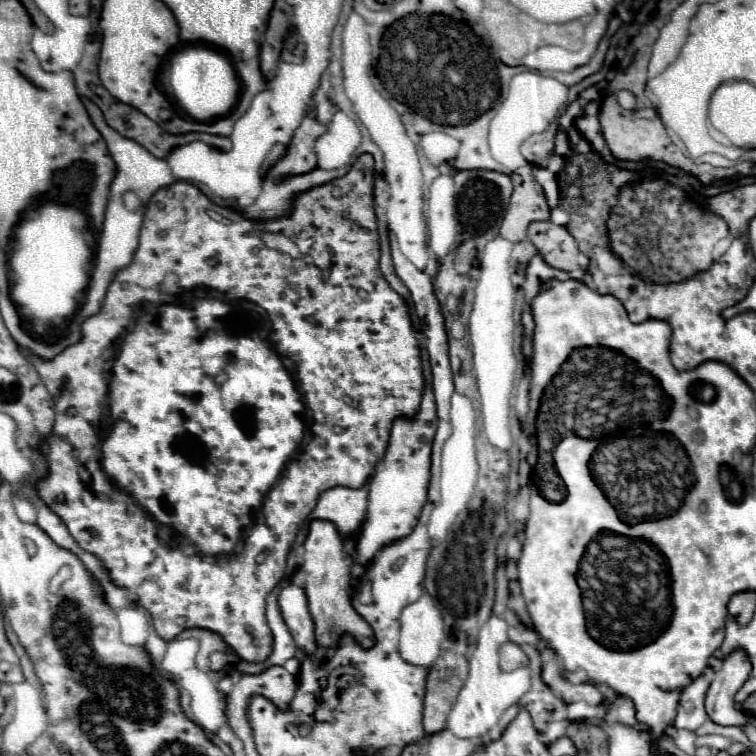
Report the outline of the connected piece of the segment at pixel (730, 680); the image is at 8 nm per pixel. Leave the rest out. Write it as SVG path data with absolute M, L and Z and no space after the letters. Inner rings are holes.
M737 649L737 653L729 653L723 661L723 669L715 673L711 687L707 691L705 709L709 719L721 725L747 725L747 717L743 711L735 709L735 693L749 679L749 661L745 661L745 653Z

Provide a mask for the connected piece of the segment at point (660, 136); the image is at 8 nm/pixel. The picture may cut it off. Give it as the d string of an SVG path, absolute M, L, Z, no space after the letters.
M601 111L599 115L599 123L601 123L601 131L603 131L603 137L611 149L611 153L617 157L617 159L655 159L655 161L665 161L673 167L679 167L695 177L699 177L703 183L709 185L709 181L717 181L717 167L713 169L701 169L701 163L695 163L691 161L689 157L685 157L675 145L673 141L669 139L663 123L659 117L653 117L653 119L629 119L629 117L623 117L623 115L617 115L617 111Z

